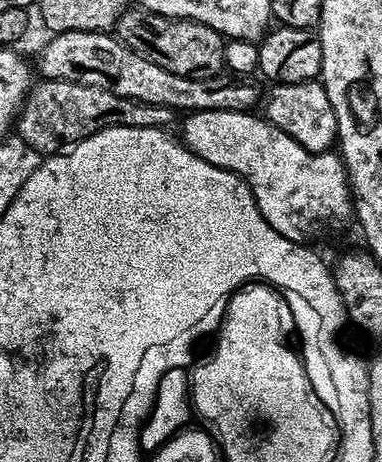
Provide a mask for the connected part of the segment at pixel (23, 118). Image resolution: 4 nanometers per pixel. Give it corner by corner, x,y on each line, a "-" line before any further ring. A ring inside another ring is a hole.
42,80
27,93
21,110
16,115
16,134
37,152
39,156
57,154
63,148
75,146
80,140
92,136
98,130
109,126
131,126
132,128
169,127
169,122
176,118
175,111
160,104
144,104
124,96
116,96
116,92
106,89
101,84
86,82
59,82
57,80

